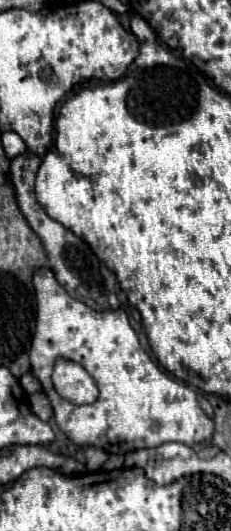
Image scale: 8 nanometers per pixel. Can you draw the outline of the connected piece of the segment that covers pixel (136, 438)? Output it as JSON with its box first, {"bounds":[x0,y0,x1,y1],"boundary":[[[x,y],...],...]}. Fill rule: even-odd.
{"bounds":[30,267,214,453],"boundary":[[[40,267],[34,273],[36,289],[36,331],[30,347],[32,373],[40,379],[52,403],[58,427],[78,445],[92,445],[106,453],[128,453],[144,447],[178,441],[184,445],[204,443],[212,437],[214,421],[200,409],[196,393],[174,381],[140,347],[136,331],[122,309],[94,311],[82,301],[72,299],[56,281],[52,269]],[[56,357],[80,363],[96,381],[100,395],[92,405],[72,405],[60,397],[50,373]]]}

